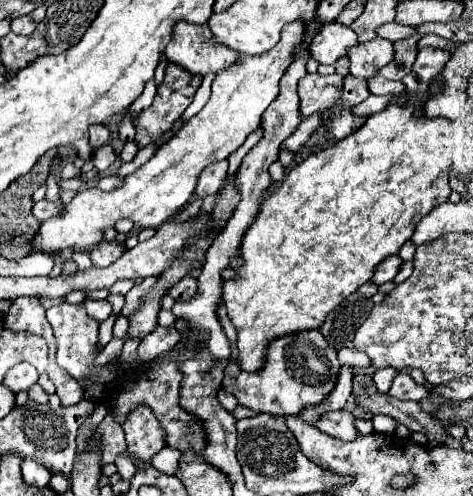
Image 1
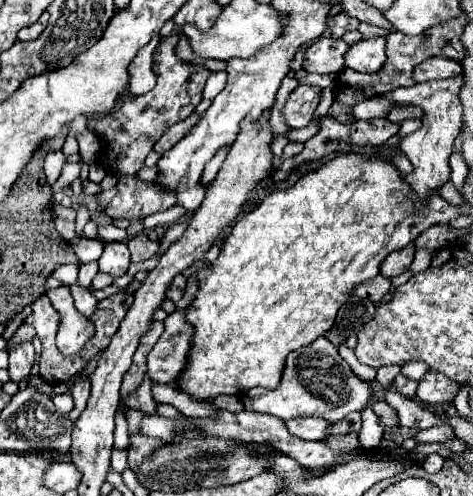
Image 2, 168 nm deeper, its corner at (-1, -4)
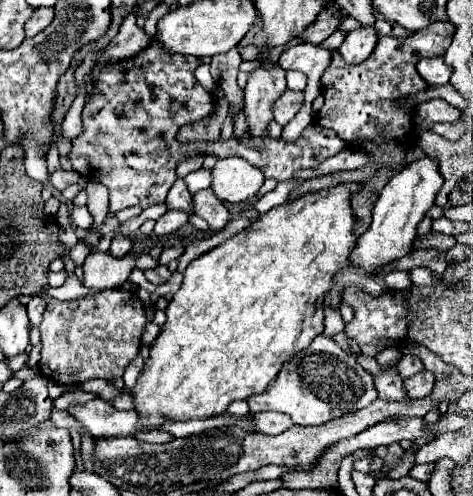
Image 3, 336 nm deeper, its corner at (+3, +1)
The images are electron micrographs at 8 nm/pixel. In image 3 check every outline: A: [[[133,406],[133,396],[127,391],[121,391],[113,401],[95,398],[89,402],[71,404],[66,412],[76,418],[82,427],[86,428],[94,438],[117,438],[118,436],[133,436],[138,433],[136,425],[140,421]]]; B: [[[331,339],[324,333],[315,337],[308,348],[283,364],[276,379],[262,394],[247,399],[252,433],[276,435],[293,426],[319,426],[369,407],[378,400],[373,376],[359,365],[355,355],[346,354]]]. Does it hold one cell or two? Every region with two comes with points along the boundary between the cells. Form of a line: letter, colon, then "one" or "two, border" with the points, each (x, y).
A: two, border (110, 401), (117, 409), (126, 411), (134, 409)
B: two, border (250, 413), (265, 410), (284, 412), (293, 425)

